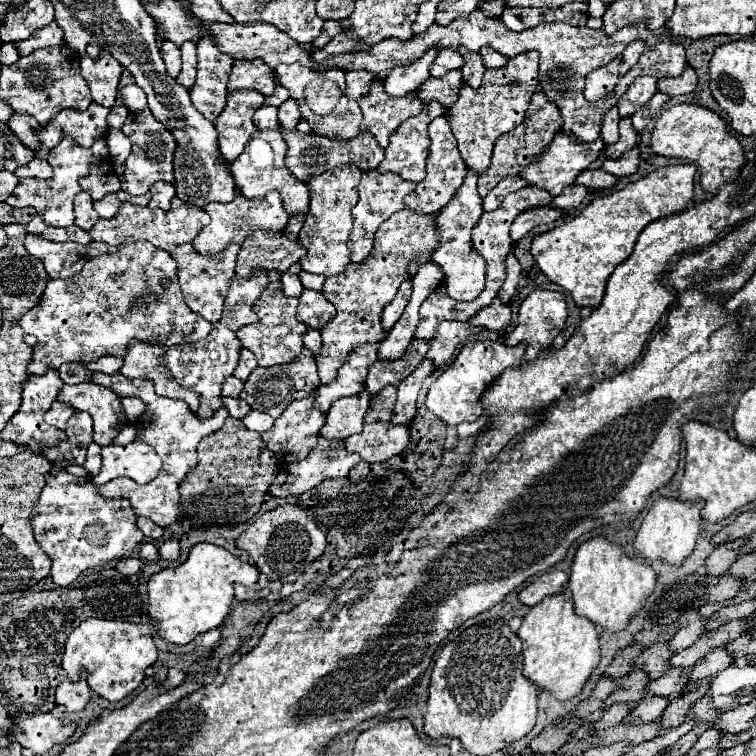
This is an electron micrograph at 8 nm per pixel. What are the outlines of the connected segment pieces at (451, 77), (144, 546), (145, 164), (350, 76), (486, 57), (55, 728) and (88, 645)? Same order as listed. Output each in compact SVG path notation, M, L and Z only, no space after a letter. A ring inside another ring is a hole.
M452 70L442 78L428 78L418 88L418 94L424 104L428 104L430 100L438 100L440 104L444 104L444 108L450 108L458 98L460 84L462 84L460 70Z
M142 542L140 544L140 556L144 558L144 560L152 560L152 562L156 562L160 556L158 556L158 548L156 548L156 544L154 542Z
M146 108L142 112L132 112L128 120L122 126L122 132L132 140L132 152L126 160L126 172L122 180L122 190L128 194L144 194L150 190L150 186L158 180L174 182L174 152L176 152L176 140L160 120L152 116L152 112Z
M350 70L346 72L346 96L356 100L358 96L364 96L368 92L368 84L370 80L374 80L372 72L366 70Z
M480 48L480 54L482 54L482 62L486 68L502 68L508 60L508 56L496 52L494 48Z
M56 710L50 712L40 712L32 718L18 720L18 728L14 732L16 740L32 750L34 754L44 754L56 744L66 742L76 730L76 724L64 724Z
M88 618L70 632L64 646L62 668L70 680L78 680L80 674L86 672L88 684L98 696L110 702L118 702L138 688L138 684L144 680L146 668L156 662L156 654L158 650L152 640L150 624Z

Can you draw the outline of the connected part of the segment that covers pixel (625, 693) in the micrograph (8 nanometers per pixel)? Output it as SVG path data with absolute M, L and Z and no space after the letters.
M634 668L630 674L618 680L618 690L606 698L606 706L614 702L640 702L644 698L644 686L648 684L648 676L644 670Z

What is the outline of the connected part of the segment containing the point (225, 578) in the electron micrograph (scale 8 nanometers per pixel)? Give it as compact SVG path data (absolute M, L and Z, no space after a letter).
M194 544L188 560L178 568L166 568L148 580L148 614L158 622L158 634L172 644L188 644L198 634L218 628L234 600L234 584L254 586L258 568L214 544Z

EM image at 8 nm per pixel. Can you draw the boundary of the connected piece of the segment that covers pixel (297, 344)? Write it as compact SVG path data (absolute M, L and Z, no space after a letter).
M280 280L270 282L258 302L254 304L254 312L258 314L256 324L248 324L240 328L236 334L242 340L242 346L252 350L258 366L274 366L274 364L286 364L292 362L300 350L302 350L302 334L306 332L306 324L296 320L296 306L298 298L288 298L282 294L282 284Z

